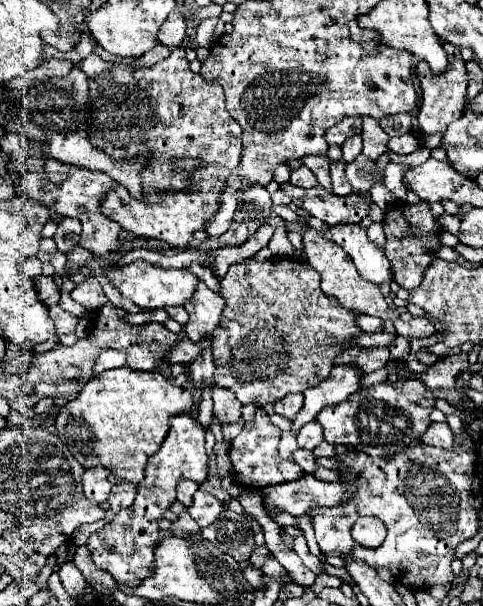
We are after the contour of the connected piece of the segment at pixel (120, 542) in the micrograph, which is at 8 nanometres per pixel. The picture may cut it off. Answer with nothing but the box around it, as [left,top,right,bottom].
[87,414,207,588]

